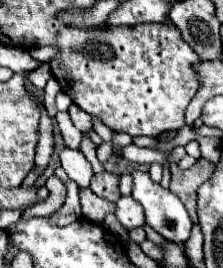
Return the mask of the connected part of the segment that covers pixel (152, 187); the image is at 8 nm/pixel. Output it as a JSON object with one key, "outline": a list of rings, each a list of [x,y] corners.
{"outline":[[[132,172],[132,176],[132,196],[142,204],[146,224],[168,242],[184,244],[190,238],[192,220],[186,208],[182,208],[178,196],[174,196],[170,190],[162,190],[162,186],[154,184],[146,172]]]}

